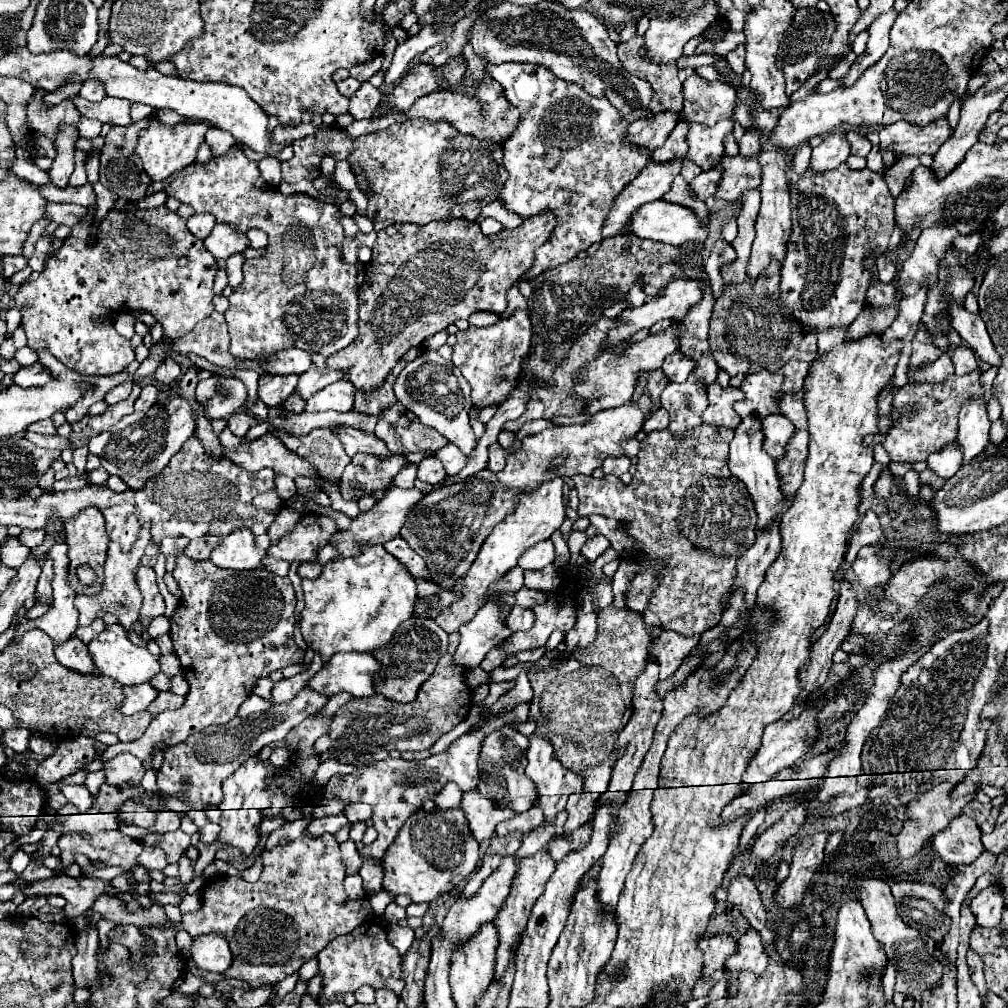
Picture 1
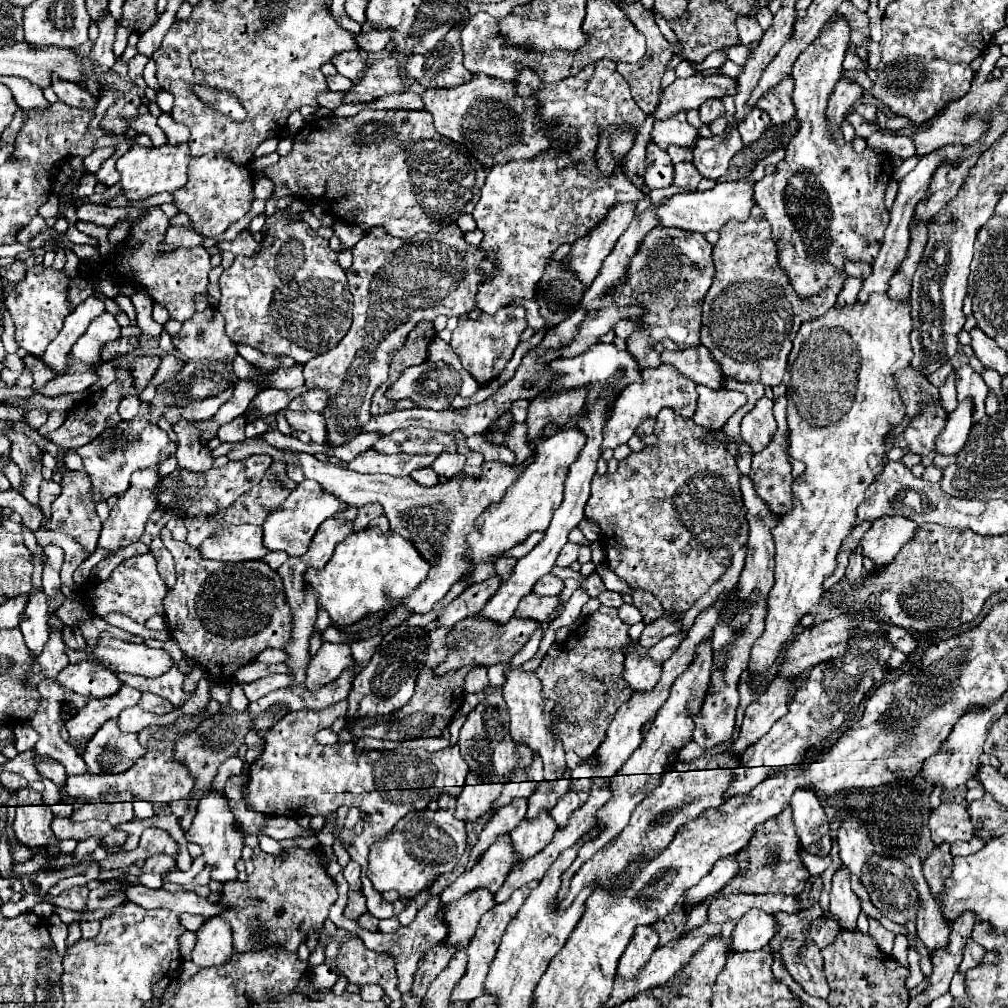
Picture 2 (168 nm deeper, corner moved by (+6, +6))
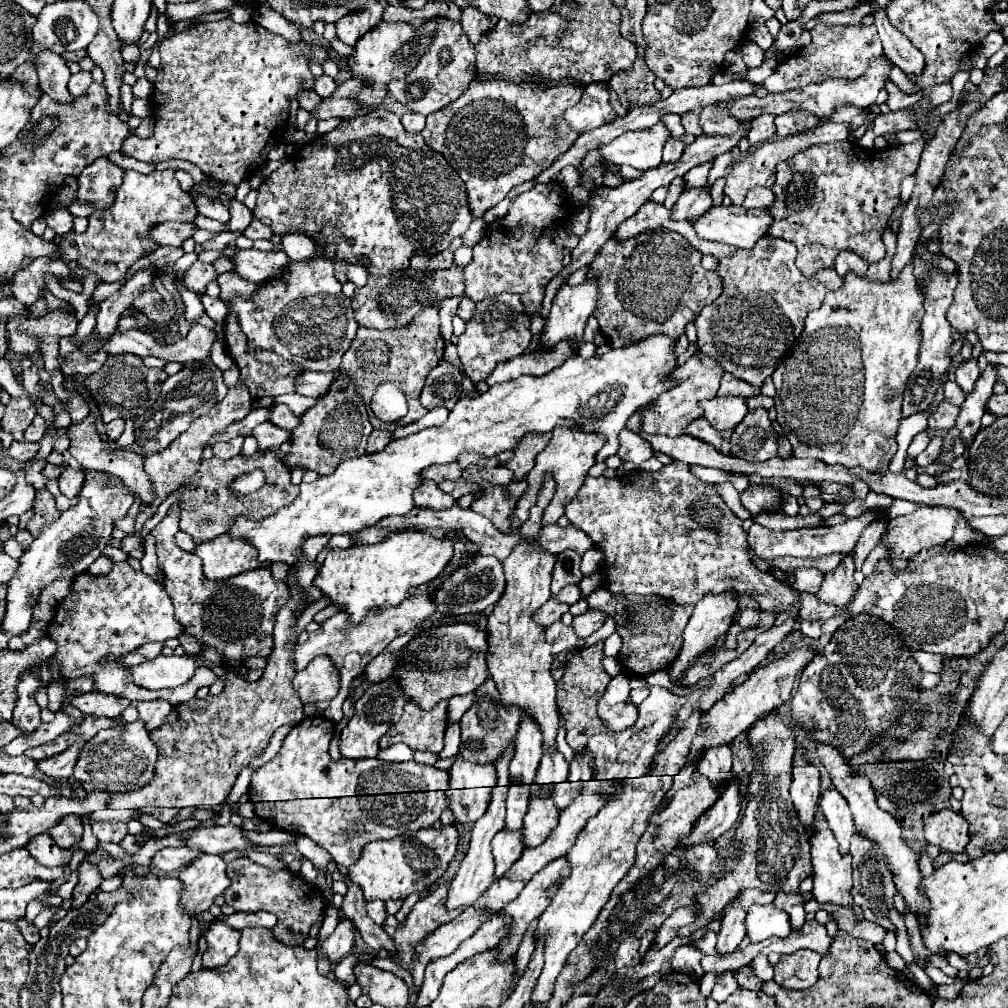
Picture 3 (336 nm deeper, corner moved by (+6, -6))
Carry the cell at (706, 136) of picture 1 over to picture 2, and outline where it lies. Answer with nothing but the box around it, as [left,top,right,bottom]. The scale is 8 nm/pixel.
[649,111,699,149]

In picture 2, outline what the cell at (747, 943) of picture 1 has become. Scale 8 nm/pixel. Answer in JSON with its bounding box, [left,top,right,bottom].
[733,909,779,951]

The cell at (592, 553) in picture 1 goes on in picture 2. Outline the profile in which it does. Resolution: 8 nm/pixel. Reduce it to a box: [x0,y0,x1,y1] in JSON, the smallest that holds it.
[555,543,579,567]

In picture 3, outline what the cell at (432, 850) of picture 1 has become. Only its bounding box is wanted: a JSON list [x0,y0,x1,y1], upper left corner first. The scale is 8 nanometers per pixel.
[349,825,459,901]

